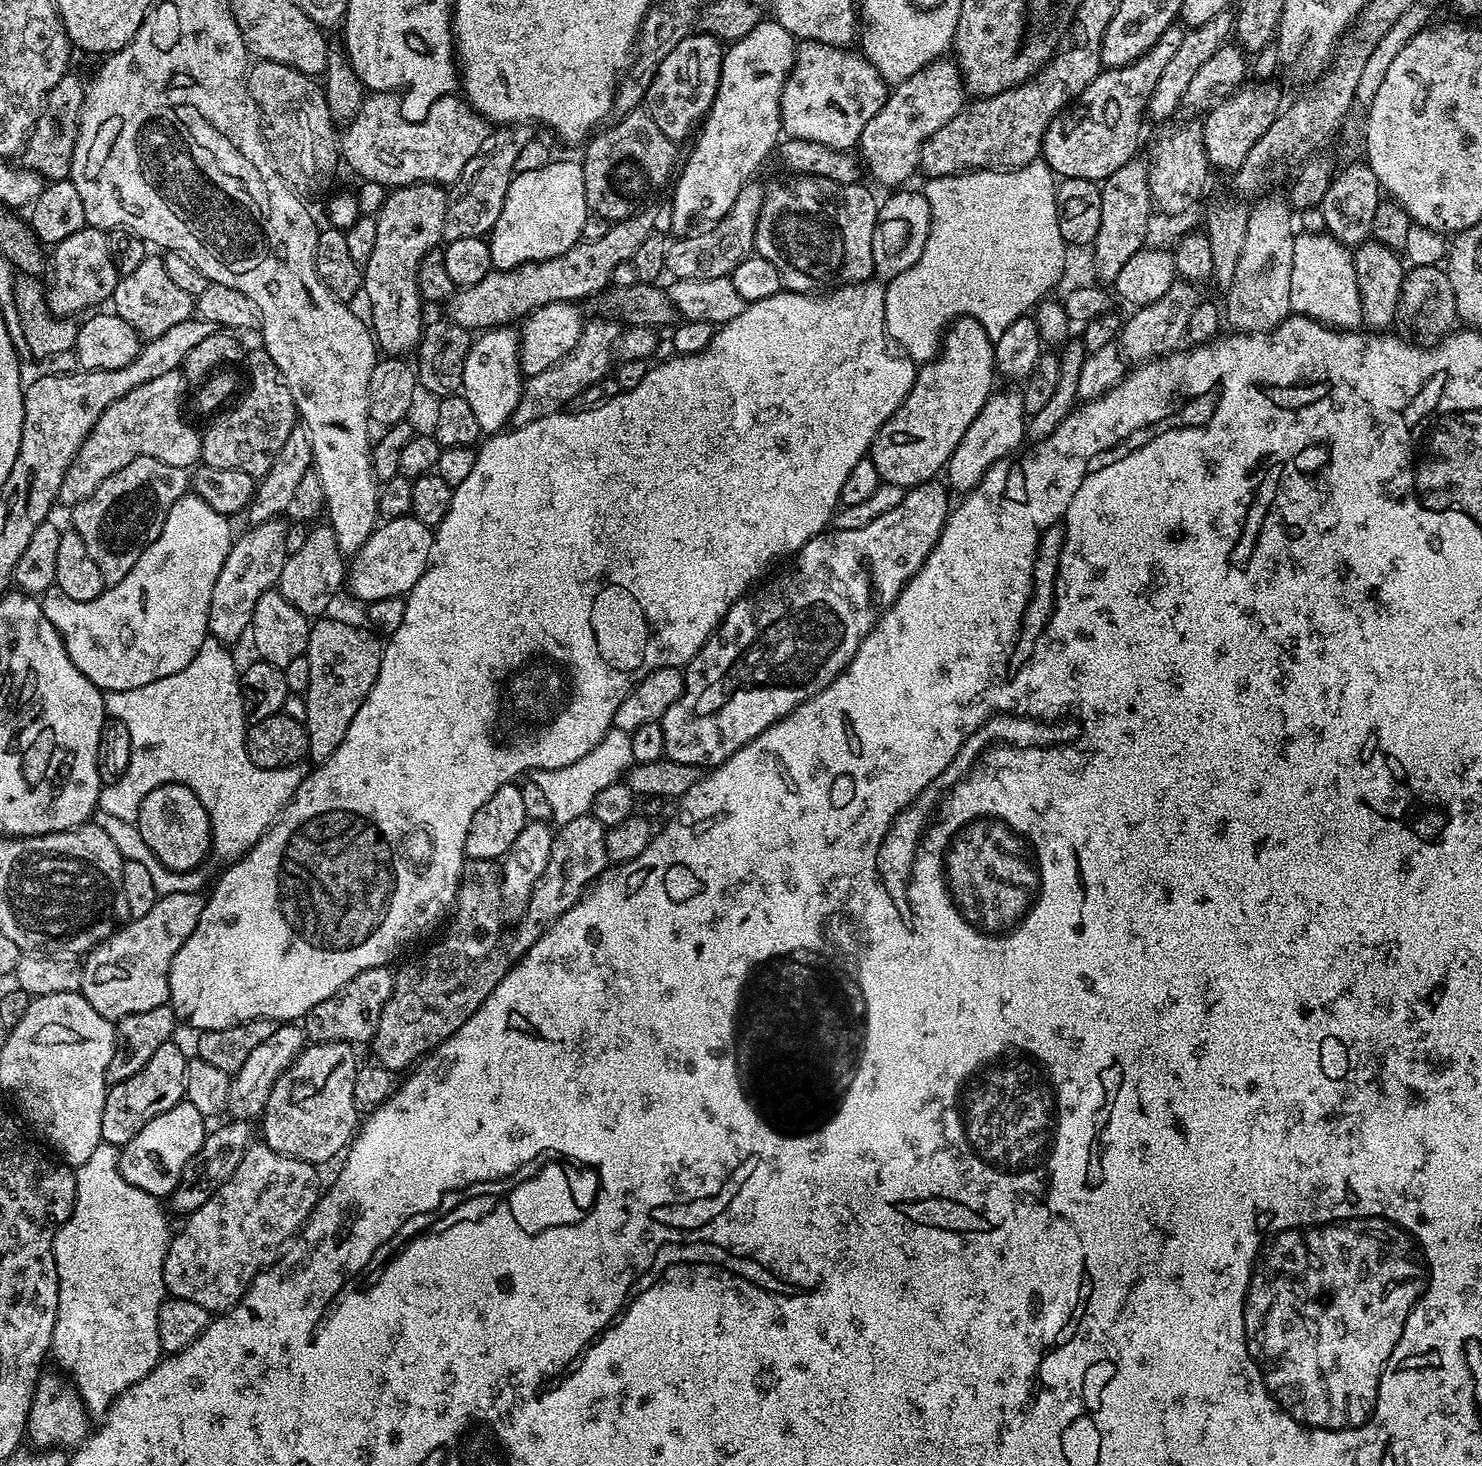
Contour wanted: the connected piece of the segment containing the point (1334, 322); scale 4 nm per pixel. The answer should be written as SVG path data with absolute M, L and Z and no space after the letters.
M1326 232L1297 233L1290 278L1290 302L1295 315L1308 316L1341 330L1361 327L1361 294L1358 292L1352 253L1347 245Z

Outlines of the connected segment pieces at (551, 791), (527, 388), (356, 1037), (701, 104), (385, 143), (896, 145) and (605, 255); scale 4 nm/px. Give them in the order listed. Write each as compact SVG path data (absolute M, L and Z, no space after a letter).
M609 728L607 734L602 738L602 742L598 746L591 748L590 753L584 755L576 762L572 762L570 766L559 767L558 770L542 770L534 768L528 774L529 781L538 786L538 790L549 800L550 810L552 812L552 820L555 825L563 826L566 822L572 822L575 818L587 815L591 808L595 805L596 796L614 783L617 783L633 765L633 744L632 737L617 728Z
M589 319L585 323L582 334L570 354L550 366L550 370L542 370L542 374L534 374L525 379L524 392L520 395L520 401L511 418L513 425L529 424L552 412L567 409L571 400L575 401L580 393L609 375L614 364L614 349L622 328L615 319L595 319Z
M391 967L362 970L335 996L326 998L326 1002L318 1002L302 1017L304 1035L313 1044L322 1042L342 1042L359 1046L367 1045L376 1033L378 1018L382 1018L382 1010L394 990L394 972Z
M697 31L682 38L682 42L662 58L662 66L658 66L658 74L654 74L654 82L650 82L650 90L644 95L644 104L648 116L654 118L666 138L681 142L688 135L691 137L697 124L707 116L720 85L725 51L725 45L716 37Z
M377 92L365 99L359 114L343 129L338 151L361 181L378 182L388 190L403 184L451 186L466 162L482 151L489 136L489 121L459 95L438 98L426 118L415 124L406 122L401 101L393 93Z
M955 59L933 60L931 64L918 70L910 78L899 81L889 91L882 110L878 110L878 114L874 114L874 118L870 118L870 122L866 122L866 130L862 130L860 135L858 156L867 175L869 172L878 183L885 184L888 190L896 190L907 185L904 183L912 175L917 175L920 151L926 138L930 138L930 134L934 134L934 130L942 130L942 126L946 126L946 122L950 122L950 118L954 118L954 114L958 114L965 104L964 77L960 75L960 65L956 63Z
M641 207L626 220L615 221L608 227L606 234L602 234L602 238L597 240L581 239L579 244L570 246L570 250L566 250L566 254L558 254L554 258L538 260L534 264L522 264L519 268L493 270L490 274L486 274L486 278L482 278L482 282L478 282L469 288L459 289L452 299L447 301L447 319L469 330L487 330L509 325L514 322L512 320L523 318L536 308L546 306L550 302L571 304L581 302L580 300L586 296L589 296L589 298L598 296L611 285L611 275L614 273L614 269L623 263L631 261L632 255L638 250L638 246L642 246L642 242L646 242L646 238L653 235L655 228L652 227L656 224L656 212L648 207Z

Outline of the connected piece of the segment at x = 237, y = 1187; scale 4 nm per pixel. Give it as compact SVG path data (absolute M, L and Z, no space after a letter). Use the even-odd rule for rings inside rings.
M263 1142L253 1143L246 1150L246 1154L242 1158L242 1162L238 1162L238 1170L234 1170L234 1174L226 1183L224 1183L213 1195L191 1216L183 1221L184 1229L180 1233L171 1237L168 1253L164 1259L164 1286L169 1297L177 1296L186 1302L194 1302L197 1306L202 1306L209 1314L219 1314L233 1308L240 1301L242 1294L252 1284L254 1277L268 1268L277 1256L280 1255L282 1249L299 1233L303 1228L308 1216L314 1210L314 1206L319 1202L322 1195L322 1183L320 1184L320 1176L317 1165L299 1160L298 1158L290 1158L278 1154L274 1150L270 1150L268 1145Z

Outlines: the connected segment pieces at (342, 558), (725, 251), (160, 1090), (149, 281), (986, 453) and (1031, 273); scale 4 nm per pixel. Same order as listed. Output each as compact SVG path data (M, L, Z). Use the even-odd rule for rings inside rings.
M331 526L313 527L308 533L302 550L291 553L282 566L278 590L290 606L294 606L309 618L323 617L332 599L339 594L346 584L346 556L341 552L338 538Z
M749 182L742 186L738 198L734 198L734 206L730 206L727 214L711 226L705 227L708 228L705 232L671 241L664 263L667 275L678 280L731 277L734 266L753 255L756 247L756 223L765 195L765 189L760 189L756 182Z
M176 1042L158 1046L157 1052L138 1070L138 1074L126 1078L126 1082L111 1085L106 1094L106 1102L102 1106L101 1138L105 1144L122 1146L150 1122L150 1118L158 1118L158 1114L166 1114L170 1106L181 1103L185 1099L184 1083L189 1057L184 1056Z
M145 255L142 266L138 266L134 274L120 276L110 304L115 315L130 322L130 326L134 326L134 330L141 338L166 334L170 326L178 326L178 322L186 322L194 316L194 297L182 291L168 277L164 261L159 255Z
M993 391L988 400L978 410L978 418L970 422L966 434L962 434L962 442L954 450L946 465L946 484L953 493L967 494L982 482L986 470L994 466L994 462L1011 457L1012 452L1020 443L1026 440L1026 413L1024 411L1023 391L1000 392Z
M1037 158L1028 163L1026 167L1020 168L972 169L970 172L960 172L958 175L939 176L928 184L930 185L925 186L924 193L930 204L931 226L930 234L927 235L926 247L921 258L918 258L918 262L914 262L914 266L910 266L910 270L903 271L902 274L896 275L887 283L884 293L884 309L886 310L884 325L888 331L888 338L899 351L914 362L933 359L942 347L948 325L960 316L969 316L977 320L986 330L989 340L994 342L998 338L1002 338L1002 333L1006 330L1006 326L1010 326L1010 322L1014 322L1029 310L1035 309L1036 305L1051 293L1048 291L1059 282L1060 275L1064 272L1064 259L1067 258L1069 252L1062 234L1058 230L1056 176L1043 159Z

